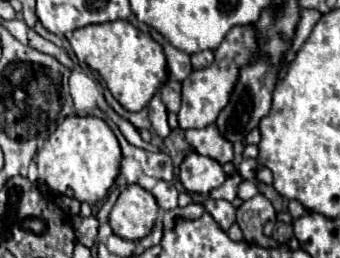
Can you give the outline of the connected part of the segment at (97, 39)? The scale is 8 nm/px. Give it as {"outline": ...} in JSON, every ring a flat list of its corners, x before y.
{"outline":[[112,21,76,29,70,35,70,45,80,61,102,75,110,93,126,111,142,111,168,77,162,45,152,39,150,33,136,29,128,21]]}

